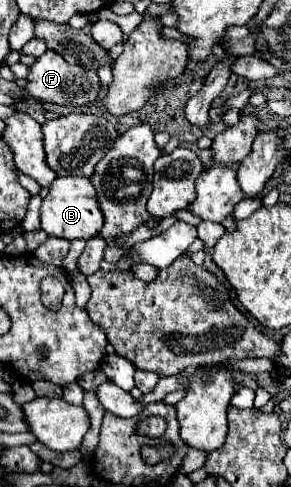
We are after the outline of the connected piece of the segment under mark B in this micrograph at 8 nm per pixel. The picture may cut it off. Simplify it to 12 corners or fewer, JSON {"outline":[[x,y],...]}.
{"outline":[[56,178],[42,200],[42,230],[90,240],[104,226],[90,178]]}

